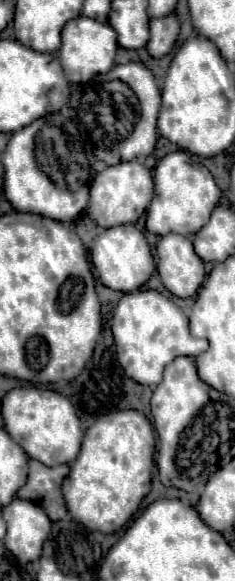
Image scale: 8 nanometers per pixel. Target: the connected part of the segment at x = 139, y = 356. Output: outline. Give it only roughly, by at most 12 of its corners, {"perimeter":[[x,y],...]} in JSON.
{"perimeter":[[158,291],[126,293],[112,315],[118,363],[158,385],[180,355],[208,341]]}

